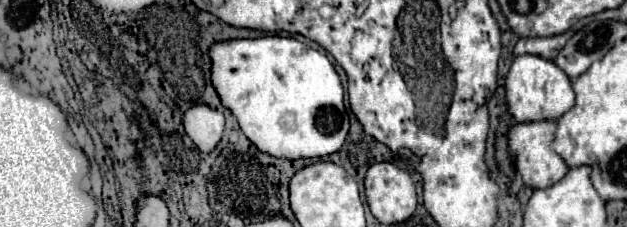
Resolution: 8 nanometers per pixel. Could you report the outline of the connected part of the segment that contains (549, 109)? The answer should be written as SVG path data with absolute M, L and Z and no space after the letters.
M517 56L511 64L505 82L507 90L507 106L509 114L517 122L539 122L539 120L559 120L563 112L567 112L575 104L575 94L571 88L571 80L555 68L551 60L543 60L539 56Z

